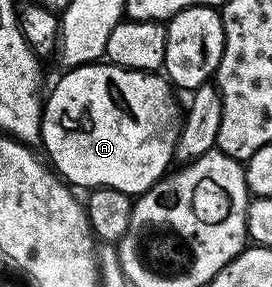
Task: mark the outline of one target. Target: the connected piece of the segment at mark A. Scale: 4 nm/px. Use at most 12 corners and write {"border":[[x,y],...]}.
{"border":[[63,72],[43,154],[73,188],[133,197],[173,166],[182,107],[163,74]]}

